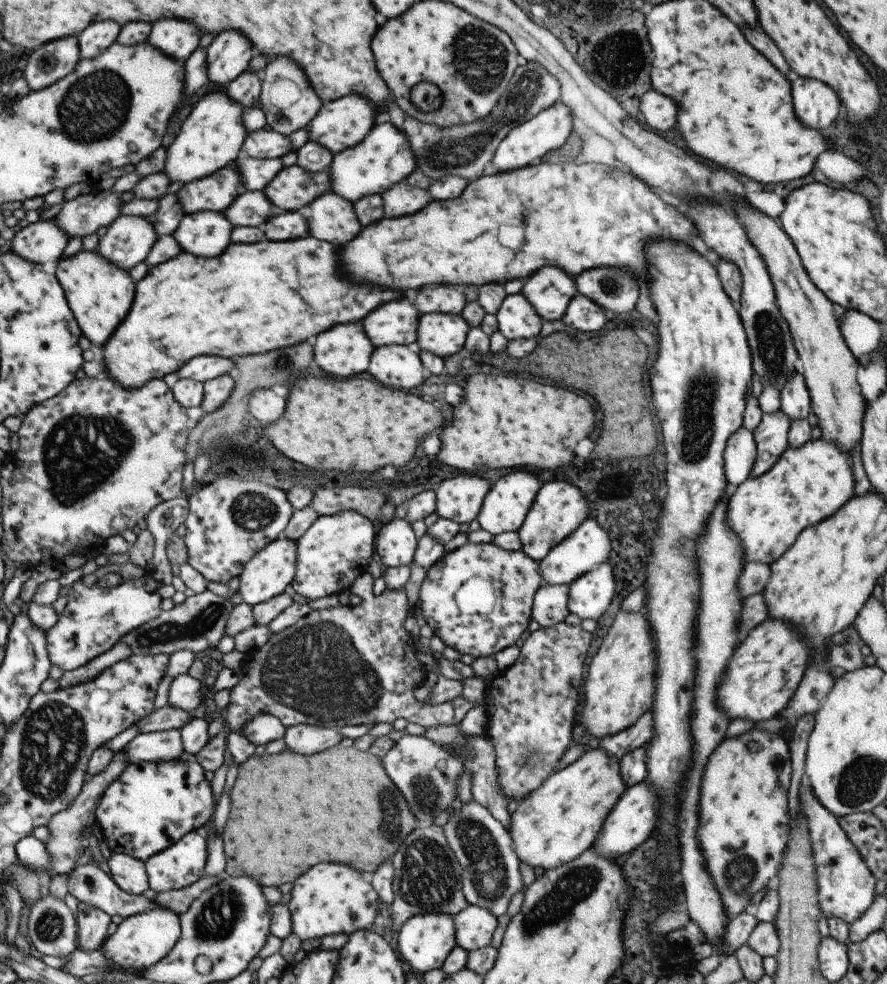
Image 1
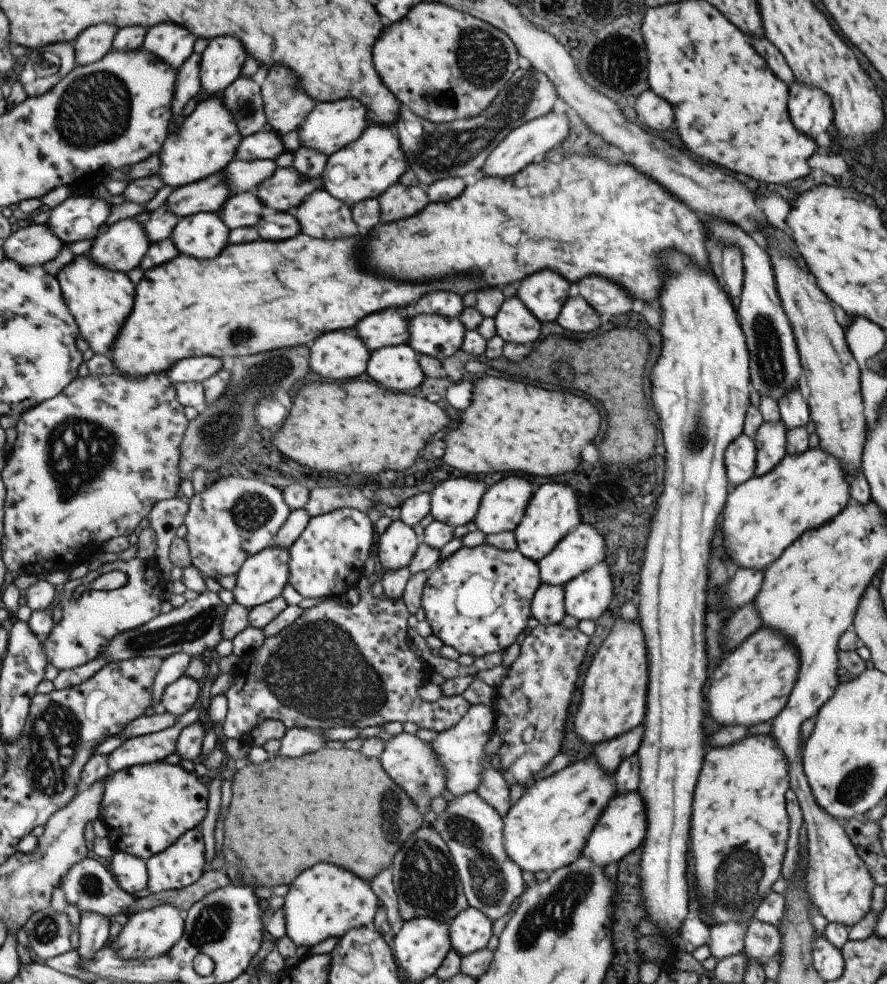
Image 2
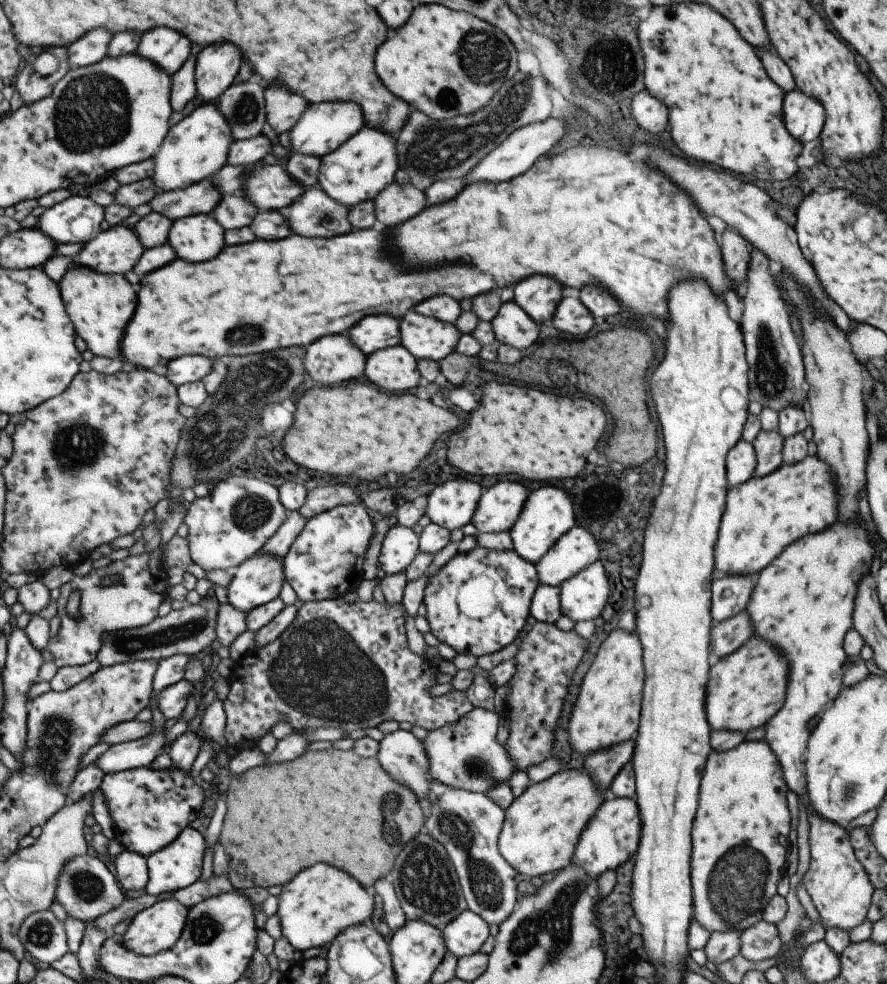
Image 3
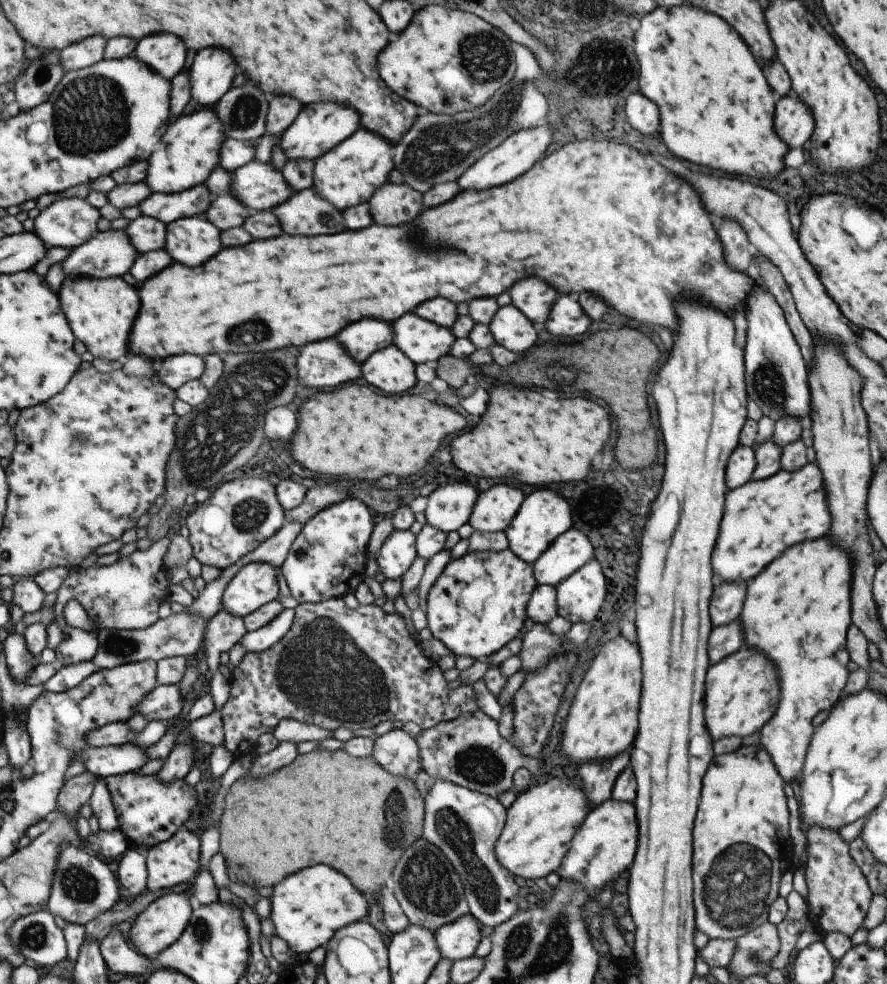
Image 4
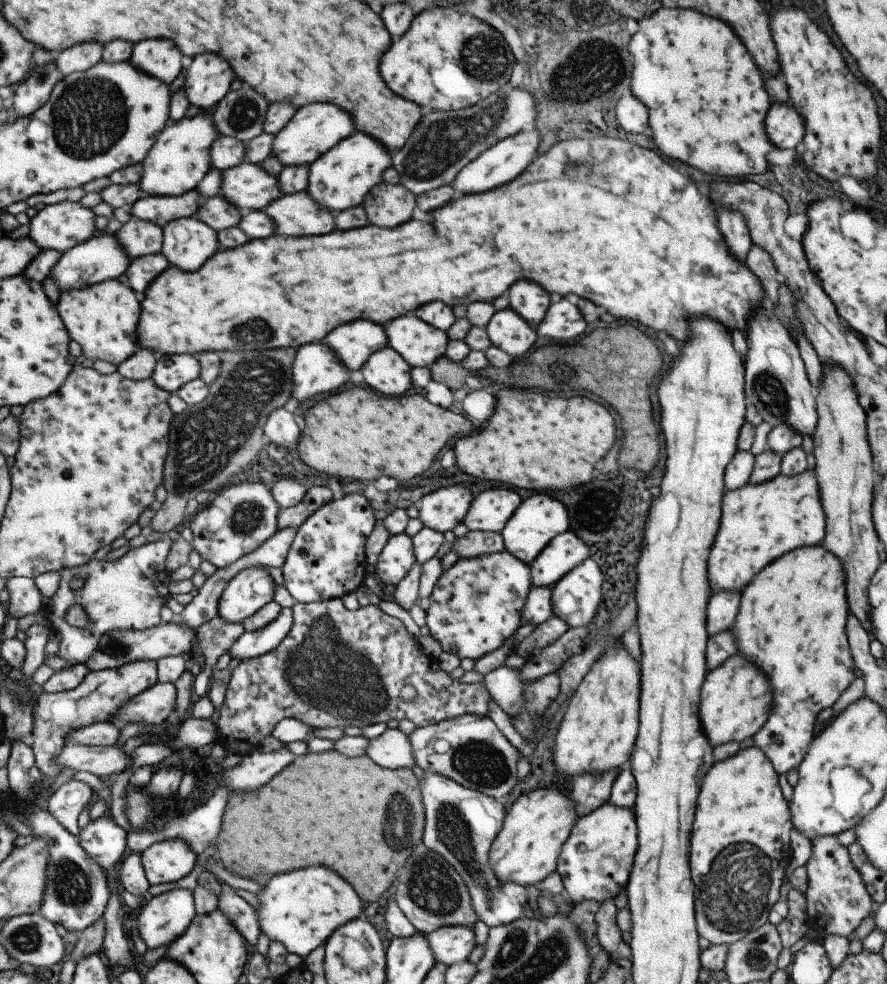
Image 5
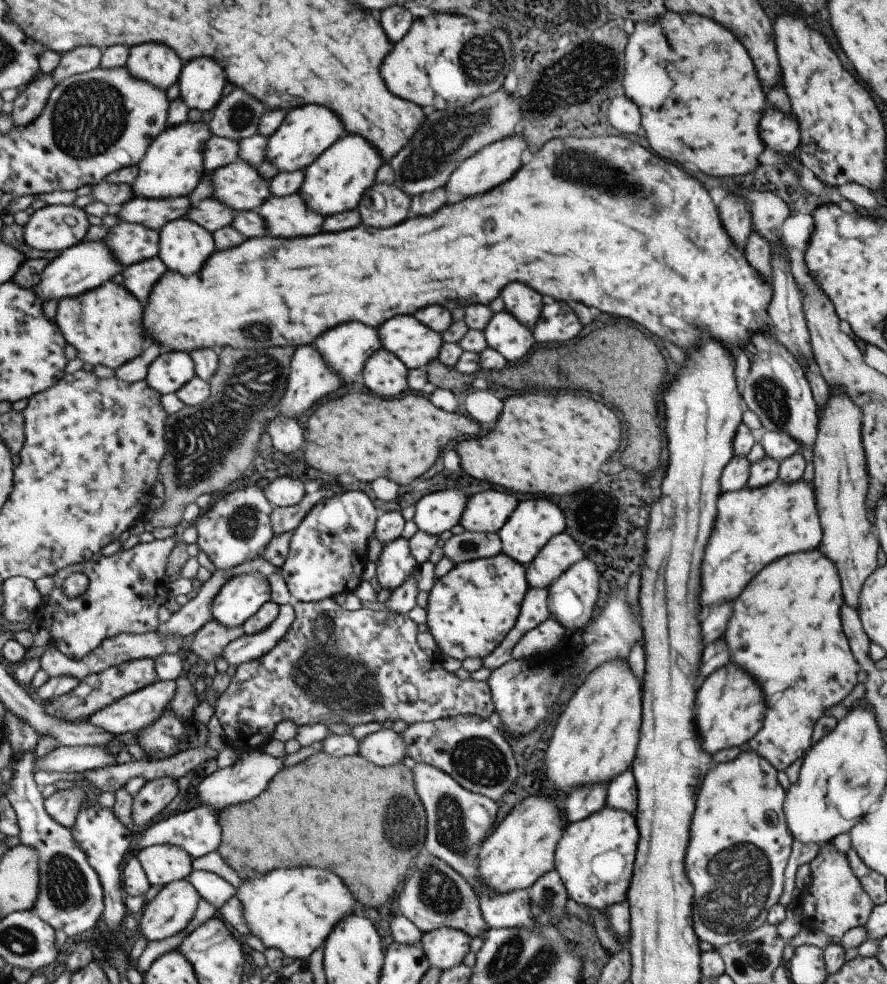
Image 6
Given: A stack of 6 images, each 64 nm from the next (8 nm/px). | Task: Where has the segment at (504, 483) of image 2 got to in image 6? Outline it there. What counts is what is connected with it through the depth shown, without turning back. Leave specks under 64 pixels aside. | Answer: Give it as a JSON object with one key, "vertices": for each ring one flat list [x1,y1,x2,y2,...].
{"vertices":[[485,490,468,497,458,524,465,531,496,533,515,510,518,500,507,492]]}

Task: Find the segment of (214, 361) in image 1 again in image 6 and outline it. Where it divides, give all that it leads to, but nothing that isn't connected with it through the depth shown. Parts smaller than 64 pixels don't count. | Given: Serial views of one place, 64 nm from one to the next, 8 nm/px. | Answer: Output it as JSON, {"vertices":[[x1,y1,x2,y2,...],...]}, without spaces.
{"vertices":[[163,351,148,366,144,381,160,395,176,392,195,376,194,364,185,351]]}

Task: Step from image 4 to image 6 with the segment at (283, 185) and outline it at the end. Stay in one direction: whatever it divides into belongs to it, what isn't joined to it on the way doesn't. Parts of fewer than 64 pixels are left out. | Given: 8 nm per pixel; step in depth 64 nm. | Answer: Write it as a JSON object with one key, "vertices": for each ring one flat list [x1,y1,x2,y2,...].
{"vertices":[[240,159,207,175,210,176,210,183,213,185,211,197,215,197,236,212,255,211,265,199,271,197,268,189,269,180,263,179,251,165]]}

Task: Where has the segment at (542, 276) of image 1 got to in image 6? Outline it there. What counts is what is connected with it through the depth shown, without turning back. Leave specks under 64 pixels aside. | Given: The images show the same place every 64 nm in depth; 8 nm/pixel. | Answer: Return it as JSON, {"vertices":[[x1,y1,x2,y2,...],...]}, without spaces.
{"vertices":[[513,282,507,284,507,288,503,288,501,298,504,302,503,310,510,312,511,316,532,330,543,306,539,292,521,282]]}

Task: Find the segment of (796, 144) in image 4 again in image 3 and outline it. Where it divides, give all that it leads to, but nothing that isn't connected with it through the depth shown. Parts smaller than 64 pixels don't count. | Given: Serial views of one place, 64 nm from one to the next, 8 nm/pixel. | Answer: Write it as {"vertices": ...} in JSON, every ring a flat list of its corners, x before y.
{"vertices":[[795,86,785,92,782,104,787,132,807,147,810,153,820,154,820,134,826,119,823,105]]}

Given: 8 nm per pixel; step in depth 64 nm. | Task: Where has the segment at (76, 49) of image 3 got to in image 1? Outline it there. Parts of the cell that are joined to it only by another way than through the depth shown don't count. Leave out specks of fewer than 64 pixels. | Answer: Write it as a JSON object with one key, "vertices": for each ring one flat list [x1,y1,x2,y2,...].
{"vertices":[[113,20,93,22,77,35,80,59,95,58,104,48,116,41,119,24]]}

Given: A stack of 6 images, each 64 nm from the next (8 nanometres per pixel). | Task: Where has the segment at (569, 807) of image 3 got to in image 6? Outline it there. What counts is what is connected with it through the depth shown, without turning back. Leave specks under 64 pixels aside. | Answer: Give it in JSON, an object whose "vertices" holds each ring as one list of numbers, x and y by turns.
{"vertices":[[527,796,516,802,511,810,504,816,493,832,483,841,478,852,478,873,480,883,488,889,506,893,513,889,528,889,542,875,554,868,554,852,559,840,562,839,567,826,561,812,553,803,543,796]]}

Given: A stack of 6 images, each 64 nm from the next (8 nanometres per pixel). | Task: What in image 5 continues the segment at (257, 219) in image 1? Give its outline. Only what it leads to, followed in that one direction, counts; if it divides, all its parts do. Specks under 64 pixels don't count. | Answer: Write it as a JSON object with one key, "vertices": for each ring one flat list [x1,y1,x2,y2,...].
{"vertices":[[217,194,201,202,195,218,217,232,237,225,242,215,239,208,225,200,223,195]]}

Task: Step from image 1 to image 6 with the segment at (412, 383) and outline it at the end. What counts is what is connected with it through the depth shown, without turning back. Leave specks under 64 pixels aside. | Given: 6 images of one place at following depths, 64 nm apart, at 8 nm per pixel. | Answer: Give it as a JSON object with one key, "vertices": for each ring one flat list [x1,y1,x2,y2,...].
{"vertices":[[383,347,371,353,361,371,361,380,377,396,393,398,405,392,408,368]]}

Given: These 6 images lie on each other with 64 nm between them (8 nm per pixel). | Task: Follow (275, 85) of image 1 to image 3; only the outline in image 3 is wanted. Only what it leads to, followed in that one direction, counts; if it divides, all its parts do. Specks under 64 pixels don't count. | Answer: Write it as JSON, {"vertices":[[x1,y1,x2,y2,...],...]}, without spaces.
{"vertices":[[275,84,263,86,262,95,266,122,277,135,289,132,309,106,309,102,305,102,301,96]]}

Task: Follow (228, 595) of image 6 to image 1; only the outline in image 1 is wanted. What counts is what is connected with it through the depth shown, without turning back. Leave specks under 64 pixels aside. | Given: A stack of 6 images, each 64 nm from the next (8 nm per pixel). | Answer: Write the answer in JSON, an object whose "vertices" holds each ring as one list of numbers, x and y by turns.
{"vertices":[[281,535,269,544,266,544,244,564,238,576,239,588,237,592,240,594,243,603,253,606,289,589,289,584,294,579,295,573,296,542]]}

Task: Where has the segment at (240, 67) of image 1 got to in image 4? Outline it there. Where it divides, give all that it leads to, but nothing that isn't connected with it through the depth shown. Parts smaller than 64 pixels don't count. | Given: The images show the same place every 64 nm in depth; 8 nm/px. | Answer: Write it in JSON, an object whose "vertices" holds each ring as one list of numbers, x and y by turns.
{"vertices":[[204,48,195,53,188,67,190,98,198,108,213,108,228,91,235,72,235,60,224,48]]}

